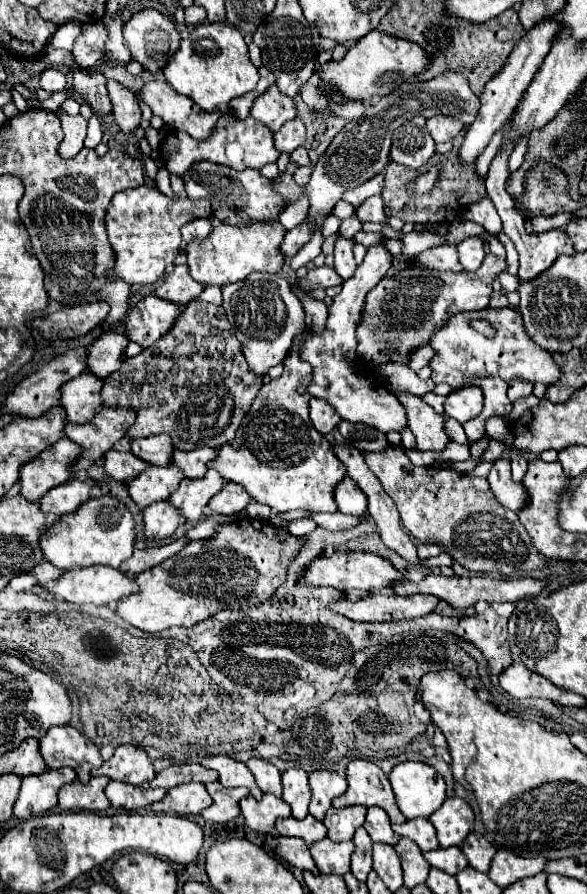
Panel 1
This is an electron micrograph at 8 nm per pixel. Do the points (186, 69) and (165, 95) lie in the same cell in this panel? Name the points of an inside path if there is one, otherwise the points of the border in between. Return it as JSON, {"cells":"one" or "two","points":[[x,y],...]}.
{"cells":"two","points":[[162,78],[178,93],[190,97],[202,111],[212,112],[216,109],[225,111]]}

